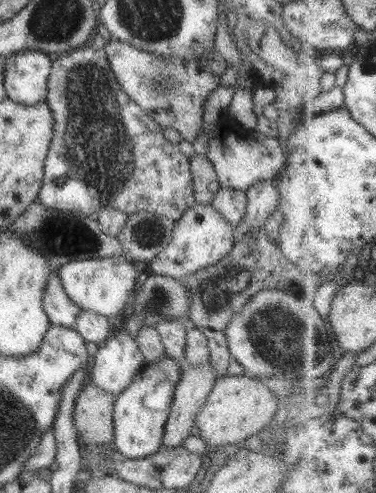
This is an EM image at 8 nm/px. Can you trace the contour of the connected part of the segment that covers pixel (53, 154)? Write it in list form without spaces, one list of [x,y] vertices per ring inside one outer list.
[[[87,45],[52,59],[45,102],[54,122],[37,201],[48,208],[84,217],[95,217],[100,207],[108,205],[125,212],[126,216],[145,210],[156,216],[178,220],[195,203],[189,160],[181,154],[178,145],[164,138],[163,127],[150,120],[125,96],[108,67],[104,50],[95,50]]]

